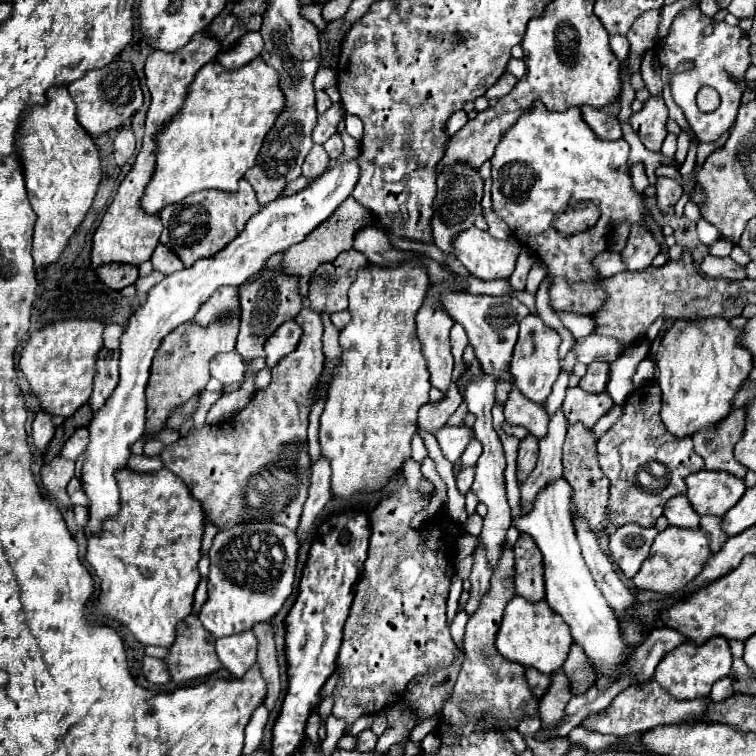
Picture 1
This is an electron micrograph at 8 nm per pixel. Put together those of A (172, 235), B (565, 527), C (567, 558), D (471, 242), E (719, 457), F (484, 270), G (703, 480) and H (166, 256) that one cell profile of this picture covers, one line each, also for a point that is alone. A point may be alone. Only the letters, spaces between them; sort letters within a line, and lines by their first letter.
A
B C
D F
E
G
H

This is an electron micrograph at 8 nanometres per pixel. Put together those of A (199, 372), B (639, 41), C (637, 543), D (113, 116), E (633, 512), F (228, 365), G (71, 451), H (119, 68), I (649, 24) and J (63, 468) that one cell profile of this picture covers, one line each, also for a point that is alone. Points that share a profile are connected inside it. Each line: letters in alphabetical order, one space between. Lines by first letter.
A
B I
C
D H
E
F
G
J

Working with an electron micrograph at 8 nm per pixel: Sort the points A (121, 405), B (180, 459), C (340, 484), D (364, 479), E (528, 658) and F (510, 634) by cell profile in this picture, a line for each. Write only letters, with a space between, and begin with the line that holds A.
A
B
C D
E F

